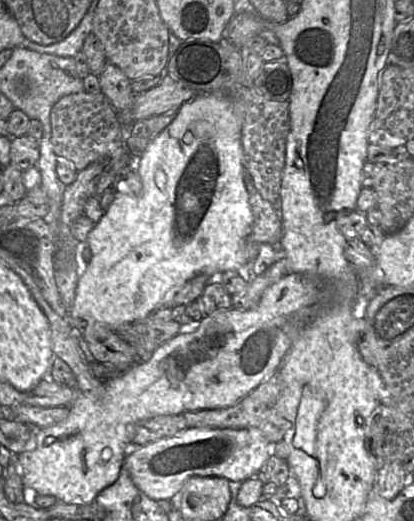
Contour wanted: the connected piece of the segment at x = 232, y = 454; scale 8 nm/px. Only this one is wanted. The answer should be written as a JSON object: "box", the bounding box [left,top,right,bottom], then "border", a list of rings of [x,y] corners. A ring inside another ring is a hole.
{"box":[124,427,271,500],"border":[[[187,427],[175,436],[163,437],[142,446],[130,446],[124,465],[135,486],[149,498],[169,500],[192,476],[215,476],[243,482],[254,477],[267,462],[271,445],[257,428]]]}

